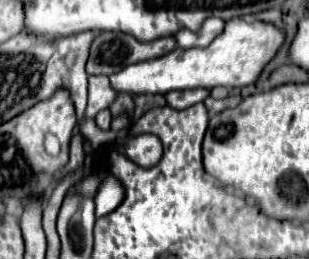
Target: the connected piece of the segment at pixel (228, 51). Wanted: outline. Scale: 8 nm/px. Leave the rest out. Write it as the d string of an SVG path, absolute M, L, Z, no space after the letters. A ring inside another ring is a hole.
M235 18L225 24L225 30L207 48L189 48L189 50L175 48L173 52L161 58L131 64L121 72L111 74L109 82L117 94L131 94L131 96L167 94L171 90L189 90L189 88L211 90L215 86L239 88L257 80L263 66L281 48L283 40L285 40L285 34L273 24L259 22L259 20L247 22L243 18Z

